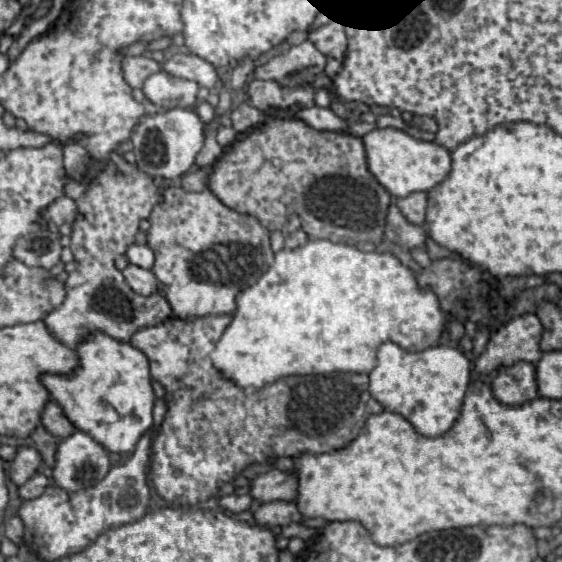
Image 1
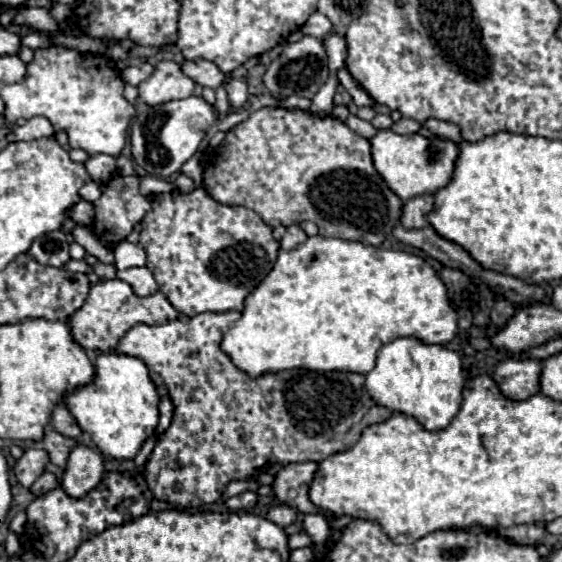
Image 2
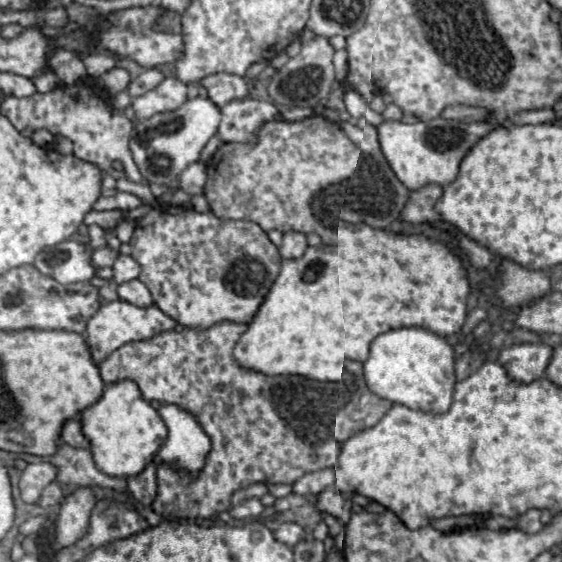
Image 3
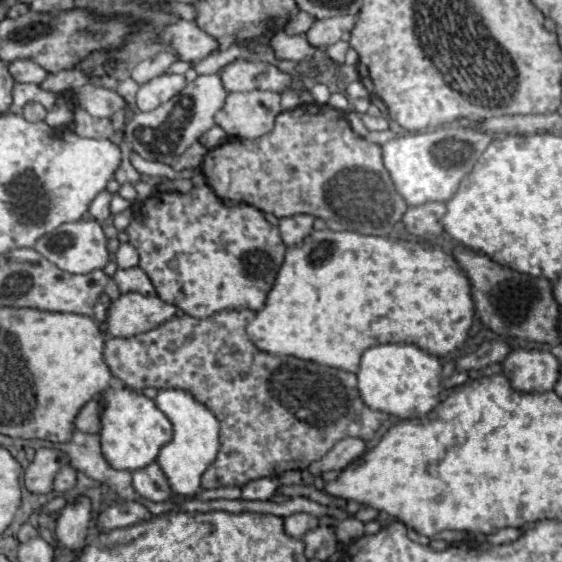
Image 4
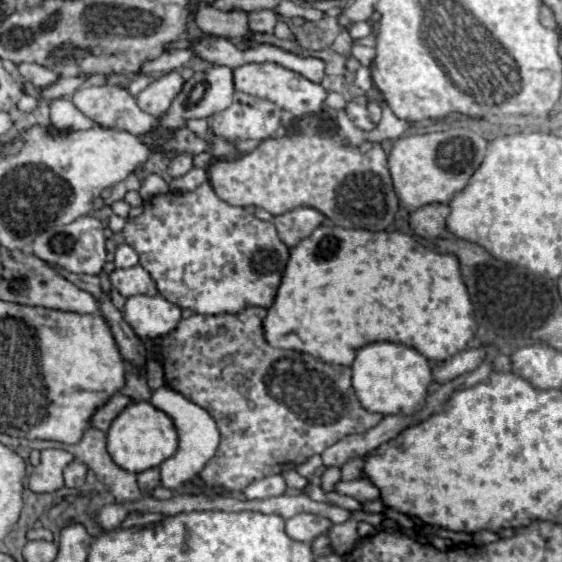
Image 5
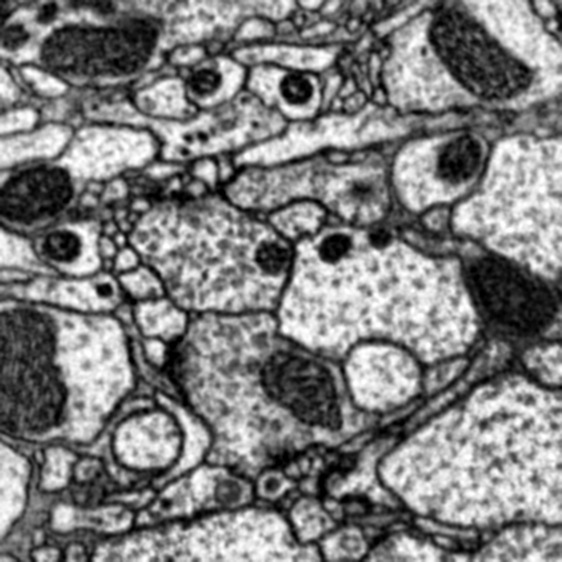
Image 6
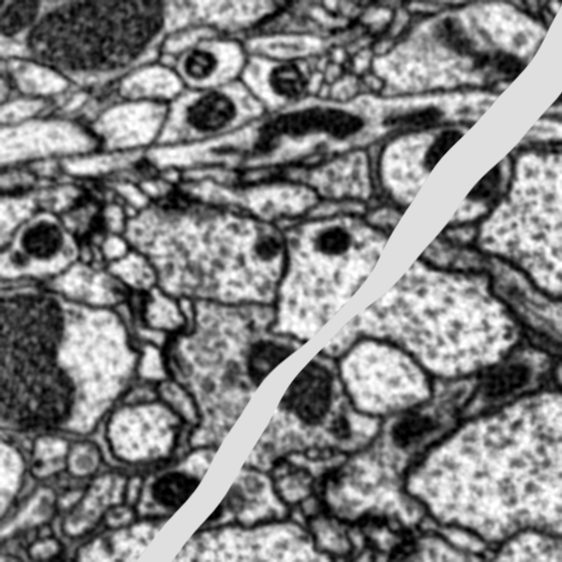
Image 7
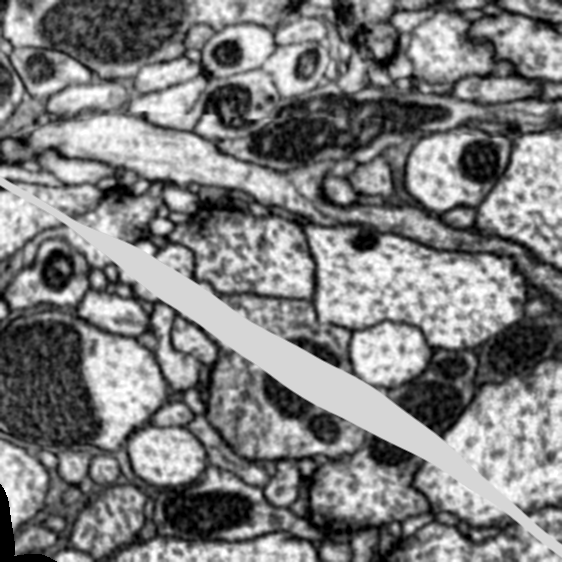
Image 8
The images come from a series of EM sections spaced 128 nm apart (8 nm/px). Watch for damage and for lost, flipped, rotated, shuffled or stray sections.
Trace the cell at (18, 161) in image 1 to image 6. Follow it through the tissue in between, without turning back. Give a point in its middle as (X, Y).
(27, 199)

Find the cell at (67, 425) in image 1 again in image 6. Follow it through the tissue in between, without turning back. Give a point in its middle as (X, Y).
(132, 405)

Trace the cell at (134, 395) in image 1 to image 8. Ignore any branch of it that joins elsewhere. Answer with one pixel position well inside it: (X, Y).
(159, 456)

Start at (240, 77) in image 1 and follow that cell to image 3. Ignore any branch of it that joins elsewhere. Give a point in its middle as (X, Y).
(241, 120)

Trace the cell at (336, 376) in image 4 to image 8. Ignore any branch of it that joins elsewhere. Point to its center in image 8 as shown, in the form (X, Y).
(269, 402)

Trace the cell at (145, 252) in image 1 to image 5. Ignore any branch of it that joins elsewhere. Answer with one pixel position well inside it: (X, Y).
(126, 257)

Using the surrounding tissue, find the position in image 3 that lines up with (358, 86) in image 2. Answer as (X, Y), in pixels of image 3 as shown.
(356, 99)

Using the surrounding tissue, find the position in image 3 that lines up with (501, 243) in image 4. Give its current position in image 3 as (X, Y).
(503, 230)

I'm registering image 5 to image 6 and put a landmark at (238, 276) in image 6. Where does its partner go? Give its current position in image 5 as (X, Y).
(238, 276)

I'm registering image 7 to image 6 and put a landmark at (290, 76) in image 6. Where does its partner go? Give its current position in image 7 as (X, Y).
(278, 68)

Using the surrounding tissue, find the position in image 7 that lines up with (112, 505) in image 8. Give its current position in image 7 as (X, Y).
(95, 490)

